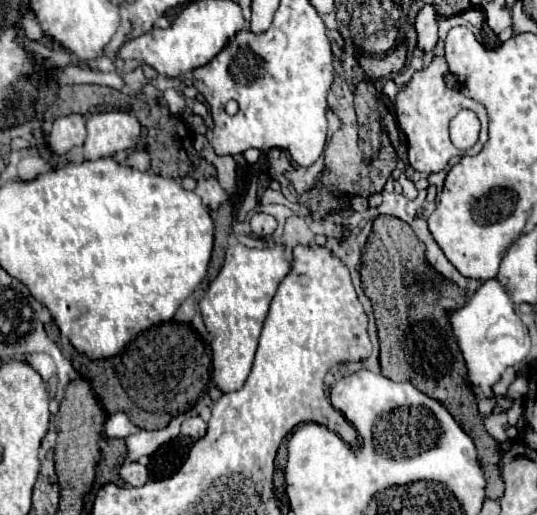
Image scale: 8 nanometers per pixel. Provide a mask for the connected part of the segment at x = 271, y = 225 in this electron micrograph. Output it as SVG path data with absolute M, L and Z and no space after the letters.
M263 212L253 214L253 218L251 218L251 230L259 238L271 236L275 232L275 228L277 228L277 220L271 214L263 214Z

